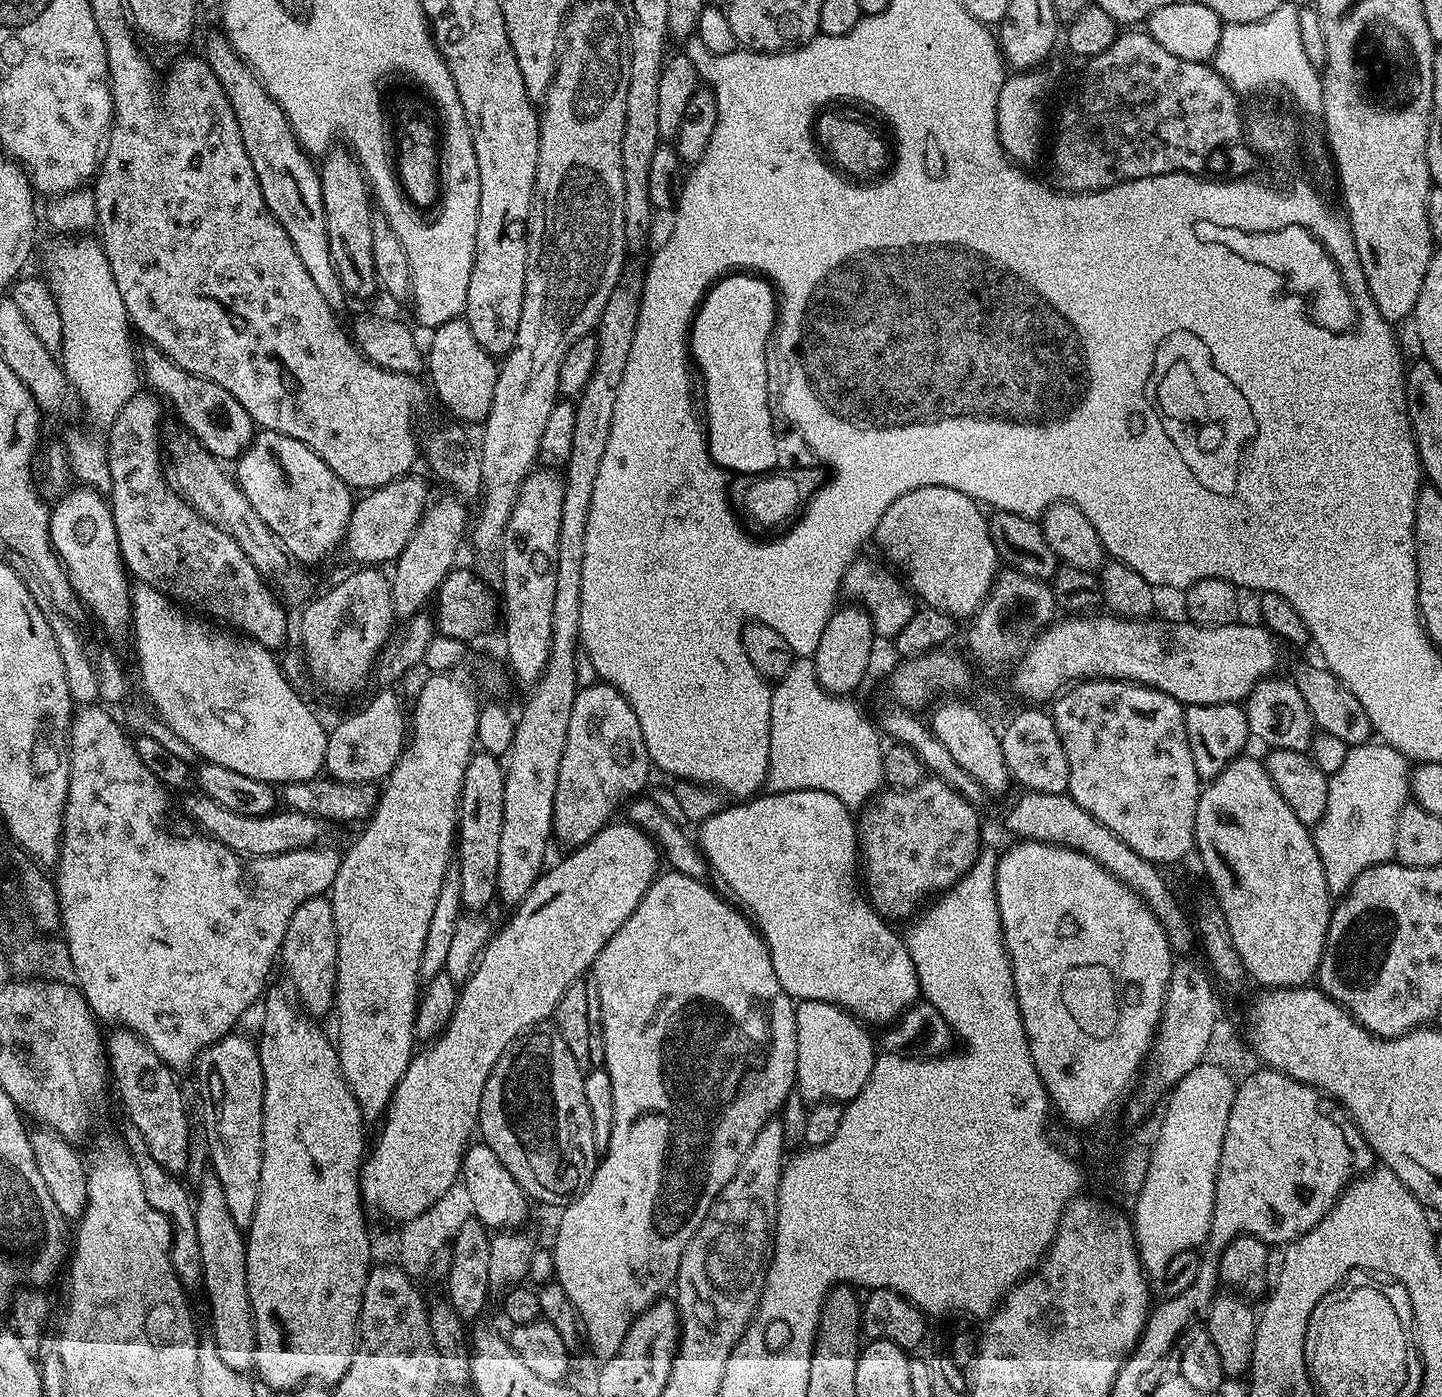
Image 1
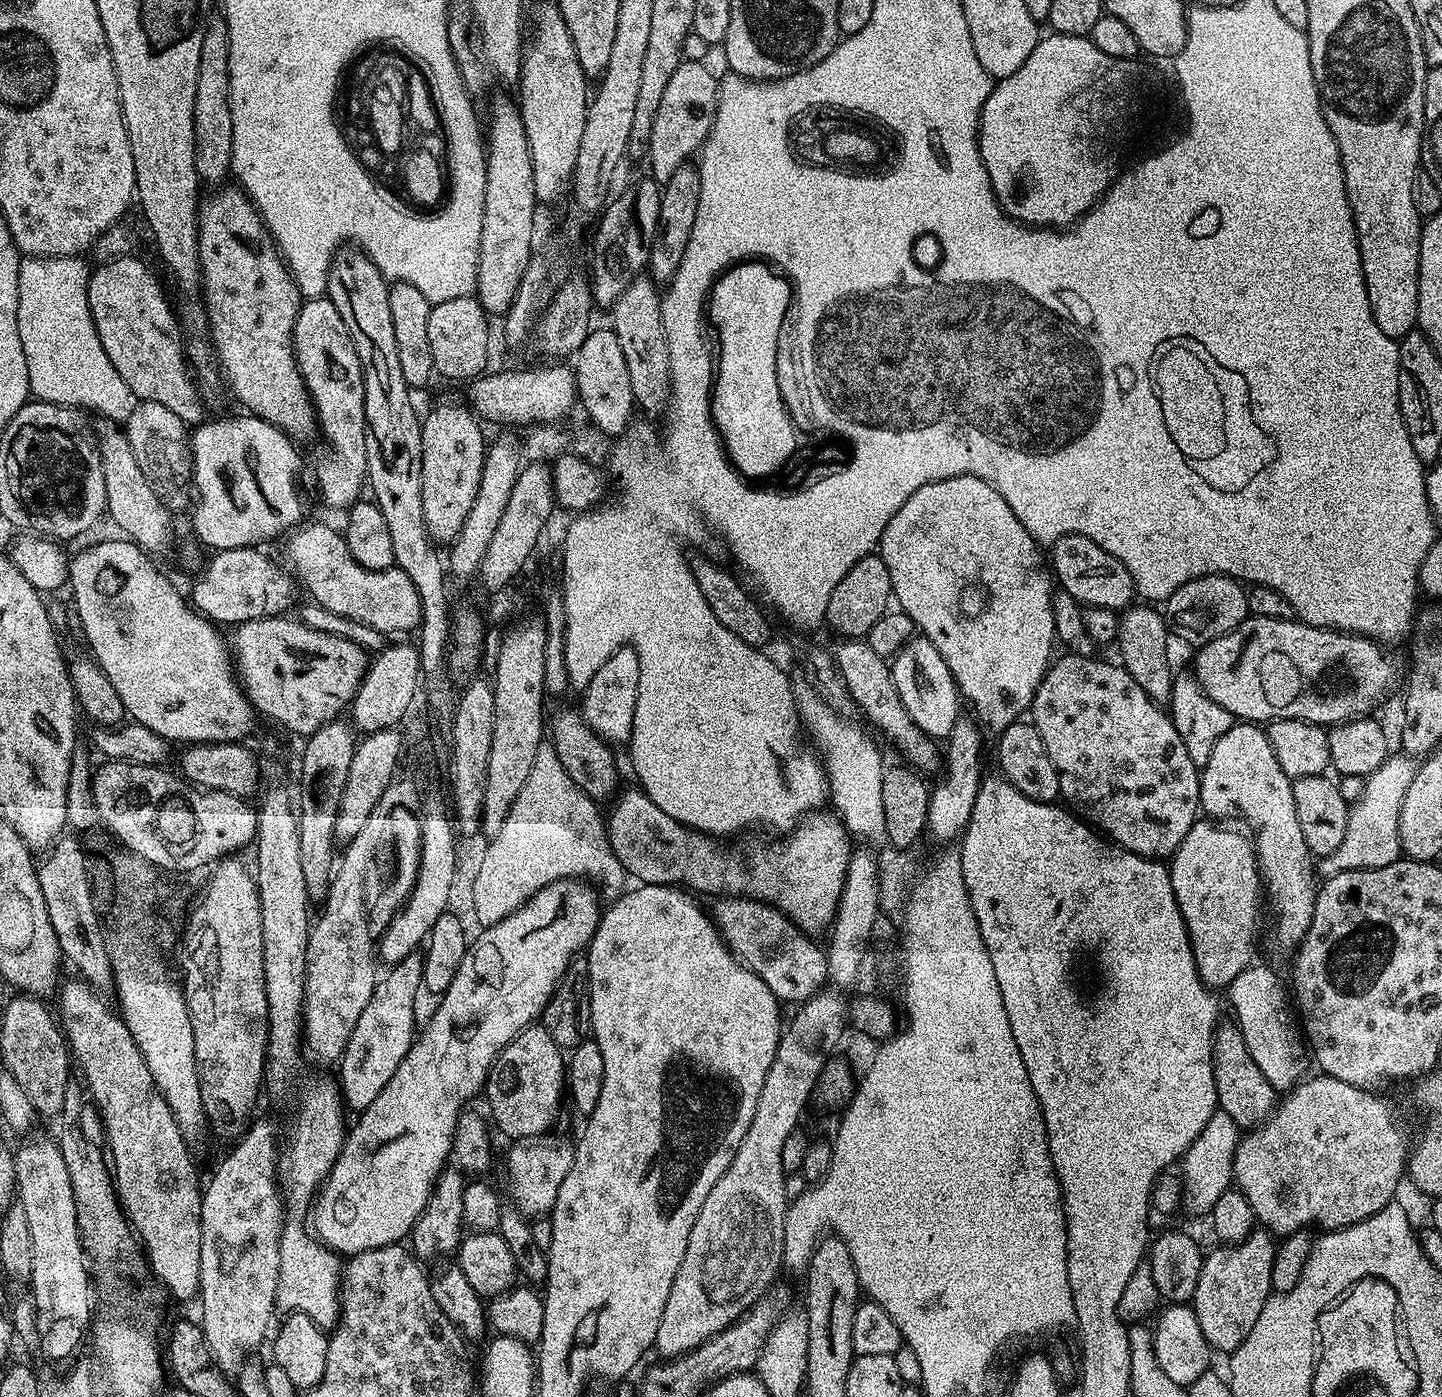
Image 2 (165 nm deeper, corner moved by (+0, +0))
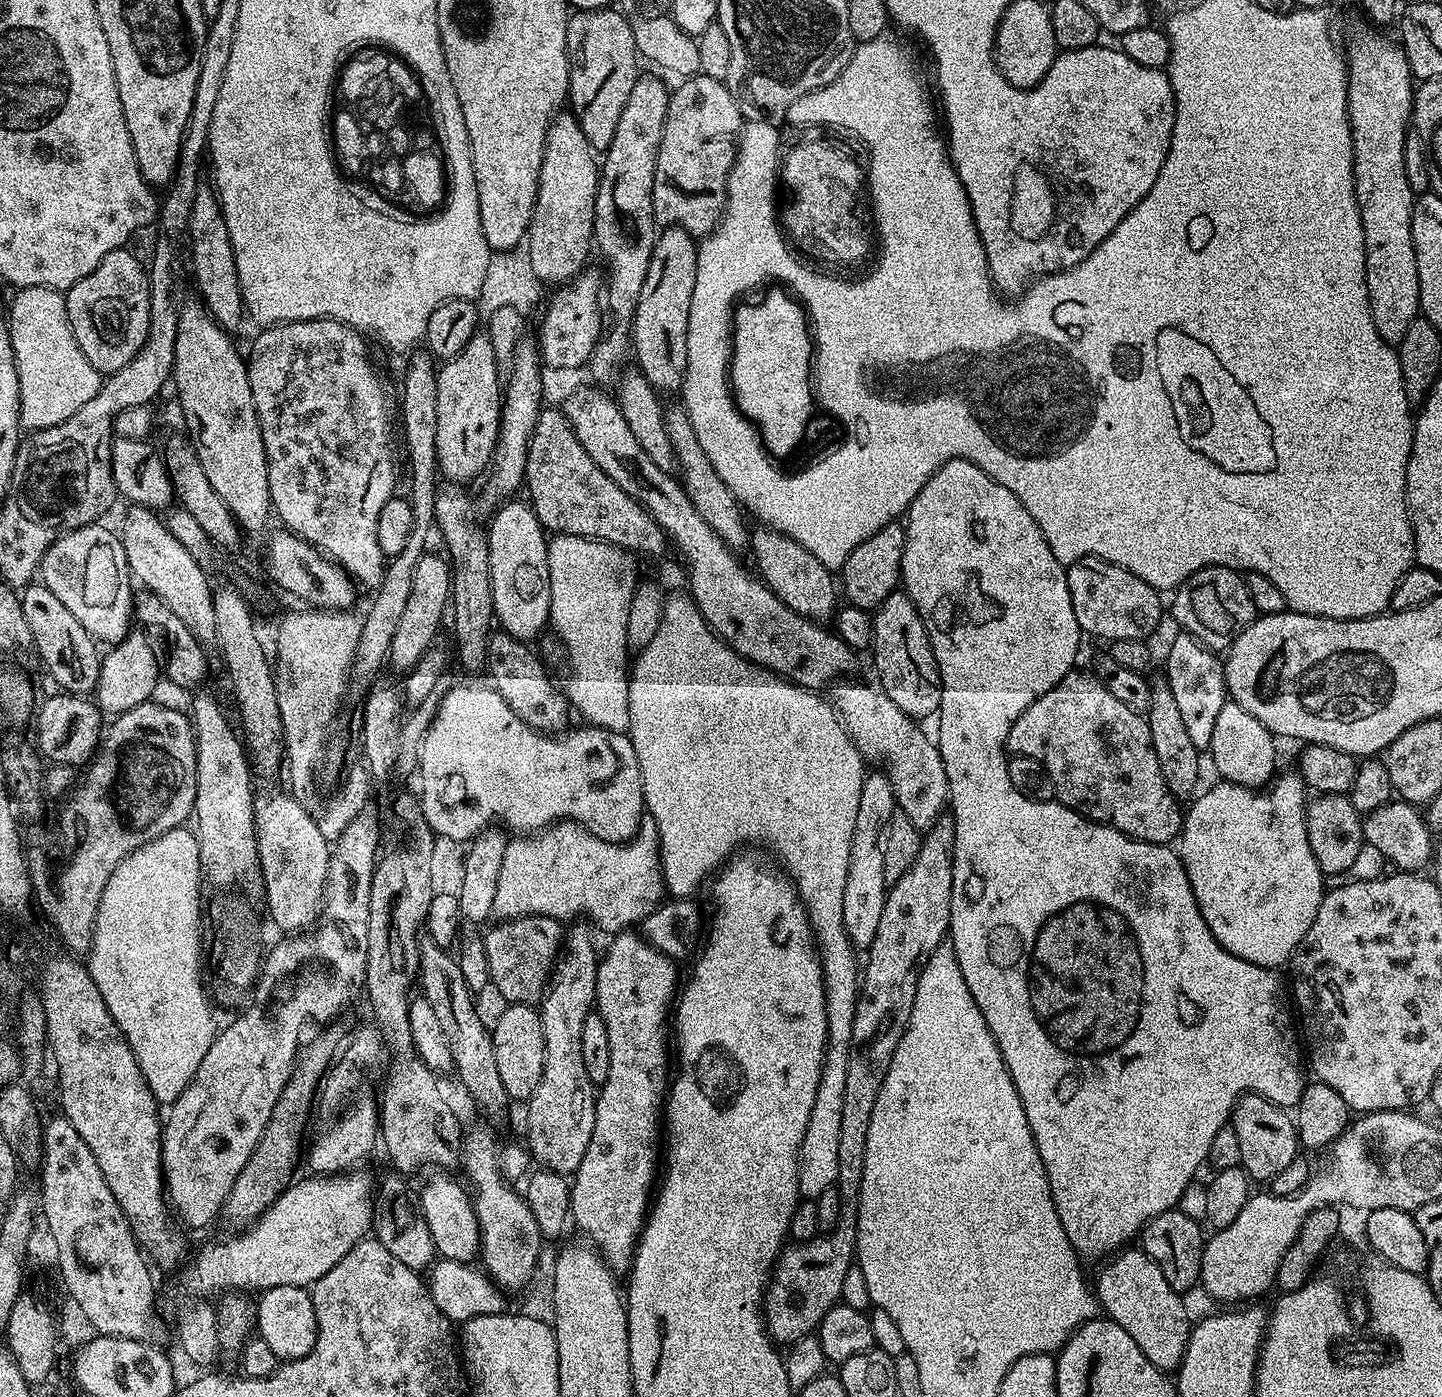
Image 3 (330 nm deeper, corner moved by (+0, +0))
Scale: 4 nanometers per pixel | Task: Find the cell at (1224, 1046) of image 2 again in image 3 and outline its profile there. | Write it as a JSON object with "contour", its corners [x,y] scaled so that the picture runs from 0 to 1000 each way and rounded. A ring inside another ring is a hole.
{"contour":[[[870,783],[861,785],[854,795],[853,807],[856,812],[859,812],[859,820],[861,823],[860,835],[869,845],[882,845],[898,832],[900,822],[899,802],[883,788]]]}

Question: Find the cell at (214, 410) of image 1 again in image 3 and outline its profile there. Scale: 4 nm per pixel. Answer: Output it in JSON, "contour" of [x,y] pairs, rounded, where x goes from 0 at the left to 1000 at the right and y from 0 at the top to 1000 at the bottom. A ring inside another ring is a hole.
{"contour":[[[85,177],[74,182],[60,199],[46,207],[44,213],[51,242],[54,248],[57,248],[57,253],[62,256],[62,262],[71,268],[77,268],[87,262],[103,241],[104,213],[101,192],[94,187],[93,181],[89,180]]]}

